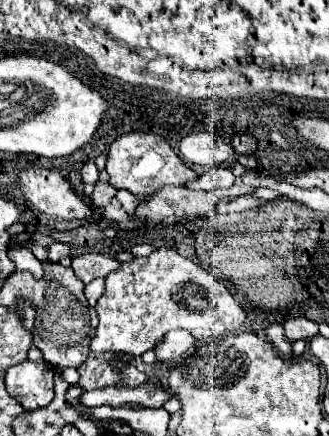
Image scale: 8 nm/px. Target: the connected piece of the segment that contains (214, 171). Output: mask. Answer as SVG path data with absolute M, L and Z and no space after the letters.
M216 166L210 168L208 172L204 172L202 176L198 176L196 180L188 182L188 188L196 188L196 190L214 190L214 188L230 188L234 184L234 174L230 168L224 166Z

